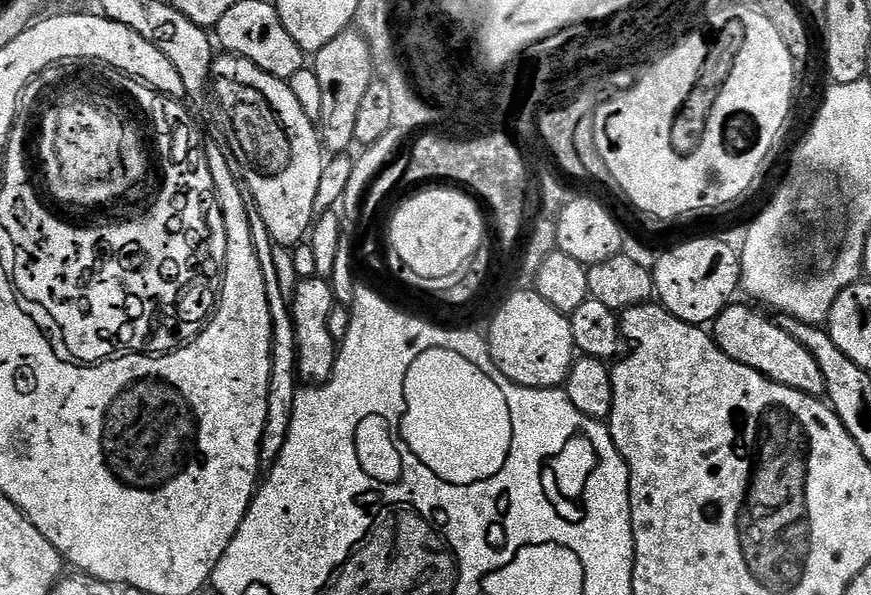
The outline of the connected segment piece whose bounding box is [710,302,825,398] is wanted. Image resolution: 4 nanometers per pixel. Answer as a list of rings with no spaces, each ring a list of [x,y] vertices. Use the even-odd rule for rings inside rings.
[[[733,302],[720,311],[710,332],[716,347],[734,358],[734,362],[742,362],[742,366],[750,366],[750,370],[760,372],[767,380],[790,386],[807,396],[820,398],[825,395],[822,370],[818,370],[818,362],[814,362],[814,354],[810,354],[798,338],[790,338],[775,319],[767,320],[762,313]]]

